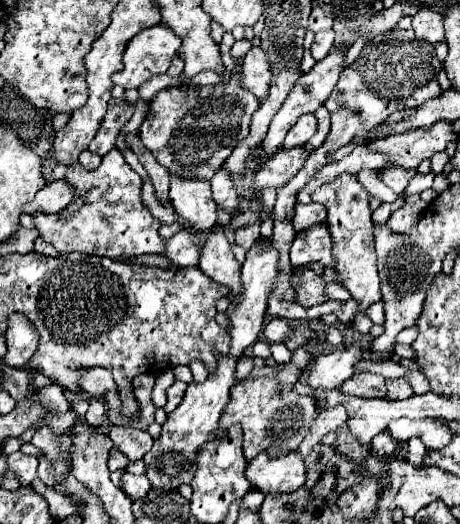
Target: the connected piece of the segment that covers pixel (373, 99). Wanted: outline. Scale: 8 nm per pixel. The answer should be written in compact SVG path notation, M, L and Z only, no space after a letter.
M396 27L388 33L376 35L370 43L366 43L364 49L360 51L358 59L340 73L340 79L338 79L332 95L324 101L324 107L330 111L330 119L332 119L332 129L326 137L326 141L306 159L306 163L298 171L298 175L292 177L286 183L286 187L282 187L278 191L278 199L274 205L272 241L280 253L280 257L278 257L280 271L278 271L278 279L274 283L276 287L270 293L270 305L268 305L270 315L280 317L280 319L290 319L290 321L312 321L312 319L318 319L322 313L332 313L334 309L342 307L340 301L328 301L328 303L316 305L312 309L304 309L300 303L296 303L294 289L290 285L290 278L293 274L290 248L294 235L296 235L296 231L292 227L294 205L296 205L294 195L314 177L316 171L320 171L326 163L330 163L332 153L336 149L340 149L342 145L350 143L350 139L354 139L356 135L362 135L364 131L370 131L372 127L386 121L396 111L414 109L414 107L422 105L424 101L438 97L442 93L438 79L436 79L440 71L442 71L442 63L436 57L434 45L430 45L422 39L416 39L412 29L404 31L404 29Z

